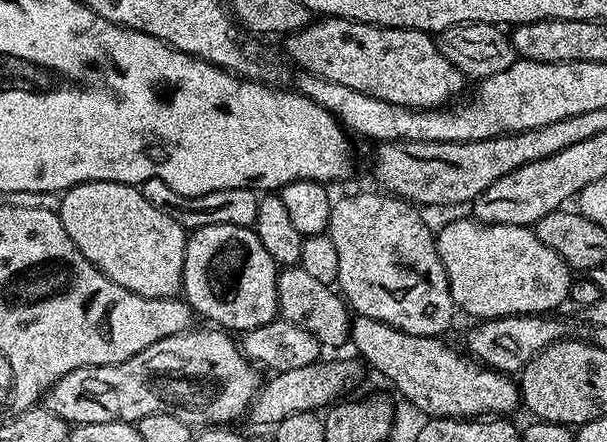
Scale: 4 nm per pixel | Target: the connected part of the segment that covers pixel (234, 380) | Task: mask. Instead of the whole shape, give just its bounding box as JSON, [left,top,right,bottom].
[43,329,263,425]

